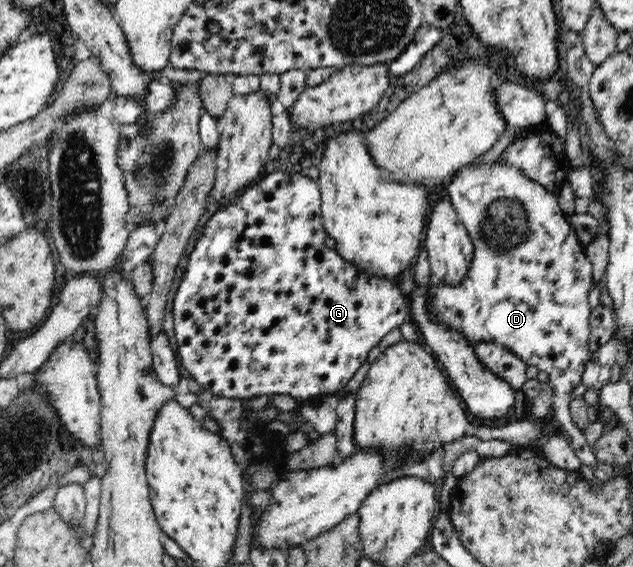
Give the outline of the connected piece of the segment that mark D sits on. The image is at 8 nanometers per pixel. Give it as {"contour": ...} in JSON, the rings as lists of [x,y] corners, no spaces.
{"contour":[[[499,162],[485,167],[463,166],[449,183],[448,198],[462,221],[475,246],[475,257],[469,265],[469,273],[459,287],[443,285],[442,281],[429,285],[433,295],[432,311],[441,321],[447,322],[473,344],[491,341],[507,346],[527,365],[535,365],[545,371],[553,392],[554,416],[560,431],[571,437],[570,445],[581,464],[595,465],[597,459],[581,429],[571,417],[569,402],[573,390],[582,383],[582,375],[590,360],[589,290],[593,283],[593,264],[586,254],[575,231],[569,226],[566,214],[561,211],[557,194],[548,193],[543,185],[527,180],[517,167]]]}

